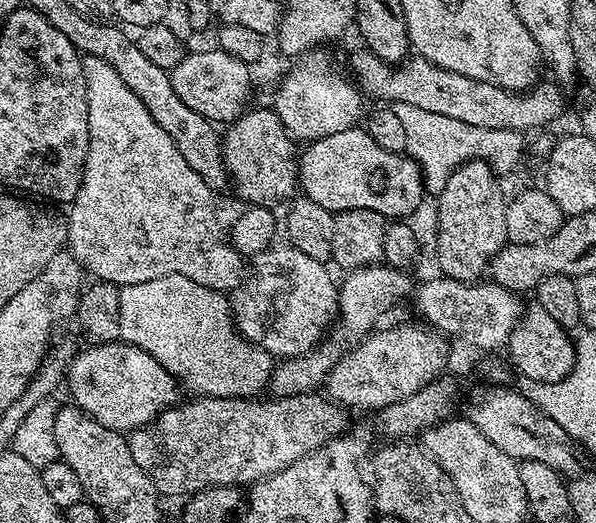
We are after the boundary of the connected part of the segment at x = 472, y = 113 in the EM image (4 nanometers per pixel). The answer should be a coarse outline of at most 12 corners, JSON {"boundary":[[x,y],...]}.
{"boundary":[[354,56],[356,85],[382,103],[514,132],[565,110],[562,87],[520,92],[420,56]]}

